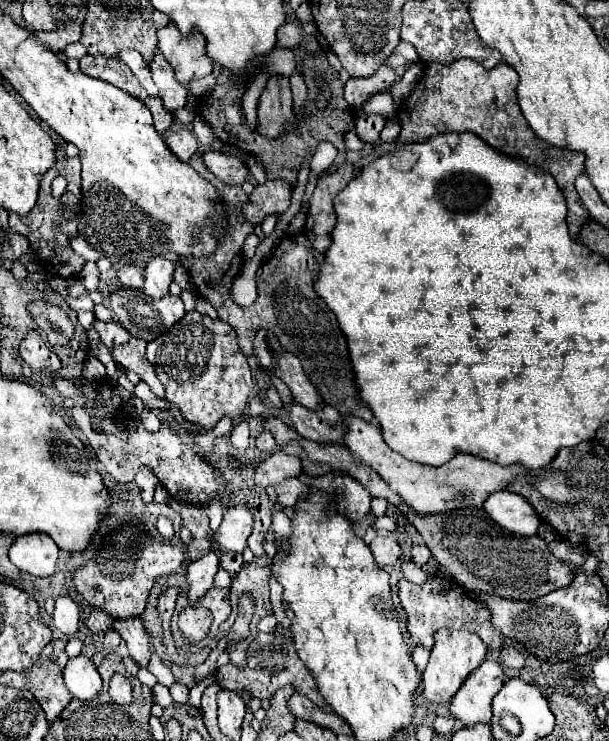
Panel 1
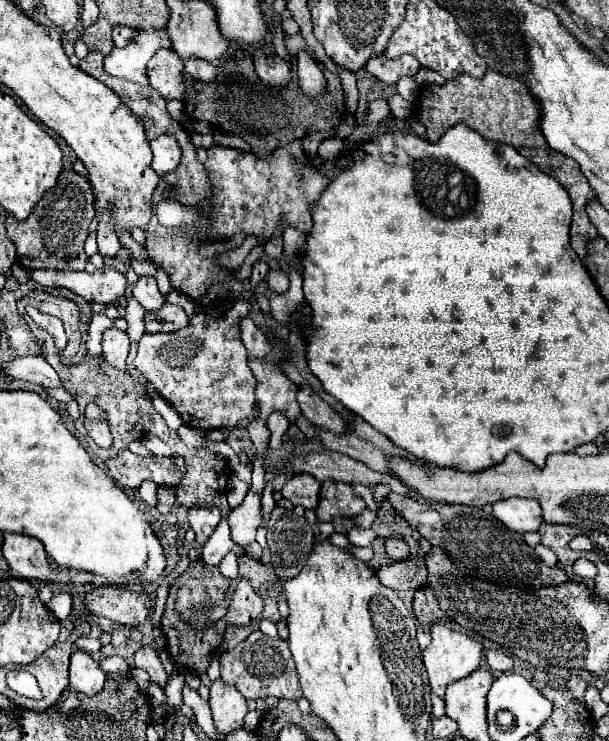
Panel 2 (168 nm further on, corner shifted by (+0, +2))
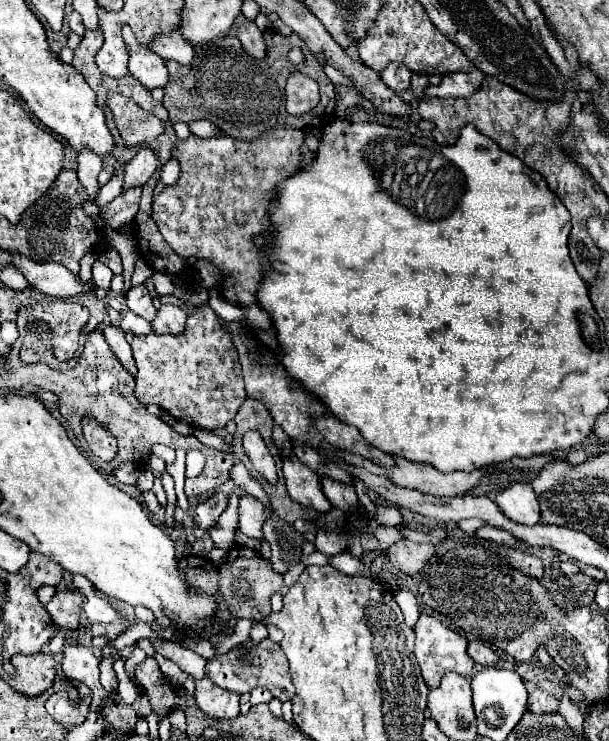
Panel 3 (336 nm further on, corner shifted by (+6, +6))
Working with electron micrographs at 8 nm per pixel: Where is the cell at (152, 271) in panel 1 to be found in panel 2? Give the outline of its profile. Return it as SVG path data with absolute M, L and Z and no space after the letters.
M152 276L138 278L138 282L134 284L132 292L134 292L134 298L142 304L142 308L146 312L156 312L164 304L164 296L160 294L160 290L156 286L156 280Z

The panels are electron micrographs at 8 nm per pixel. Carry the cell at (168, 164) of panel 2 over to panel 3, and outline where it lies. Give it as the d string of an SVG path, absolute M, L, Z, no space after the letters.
M140 148L136 156L126 164L124 174L124 190L134 186L144 186L146 180L162 166L158 152L154 148Z

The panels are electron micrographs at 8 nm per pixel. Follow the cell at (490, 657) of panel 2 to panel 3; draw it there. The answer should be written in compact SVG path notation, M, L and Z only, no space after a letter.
M470 642L468 654L472 656L474 662L478 662L482 666L496 666L498 664L498 654L490 646L484 646L484 644L478 644L478 642Z

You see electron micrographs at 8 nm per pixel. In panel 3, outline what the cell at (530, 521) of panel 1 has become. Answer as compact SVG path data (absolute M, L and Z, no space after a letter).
M516 482L512 484L512 488L498 492L494 496L494 502L500 506L504 516L508 516L516 524L534 526L540 522L540 508L536 494L532 486L526 482Z

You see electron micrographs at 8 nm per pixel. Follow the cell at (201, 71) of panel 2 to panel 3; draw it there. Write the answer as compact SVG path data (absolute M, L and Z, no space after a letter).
M174 30L168 38L158 36L150 50L160 54L164 60L176 60L178 64L190 64L194 60L194 46L188 40L184 40L178 30Z

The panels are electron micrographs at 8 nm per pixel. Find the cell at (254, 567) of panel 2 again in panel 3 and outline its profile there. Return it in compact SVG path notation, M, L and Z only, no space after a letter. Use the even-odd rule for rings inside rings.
M236 546L236 548L228 550L226 562L218 568L218 572L220 572L220 594L228 602L230 614L236 616L236 618L248 618L252 622L264 620L270 614L270 596L274 592L278 592L280 586L284 584L282 582L282 574L274 572L272 564L268 560L264 560L256 550L250 550L250 548L244 548L244 546ZM236 578L244 578L244 580L250 582L250 586L252 586L252 600L242 602L242 600L236 600L232 596L232 582Z

